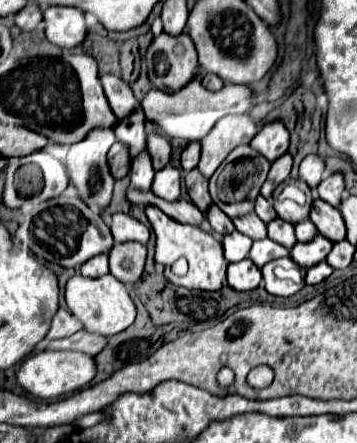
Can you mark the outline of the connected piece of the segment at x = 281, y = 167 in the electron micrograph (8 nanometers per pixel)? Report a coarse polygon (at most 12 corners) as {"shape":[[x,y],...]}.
{"shape":[[291,154],[271,162],[259,194],[269,198],[273,188],[289,176]]}

